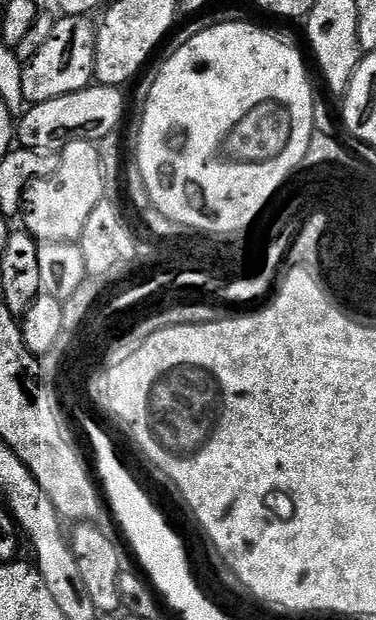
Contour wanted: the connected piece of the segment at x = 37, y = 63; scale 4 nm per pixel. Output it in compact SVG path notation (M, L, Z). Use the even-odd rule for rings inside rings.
M62 16L55 21L52 32L48 32L48 40L40 44L40 52L25 59L20 80L23 103L56 100L56 96L80 92L95 81L96 26L90 21L91 19L86 16Z

